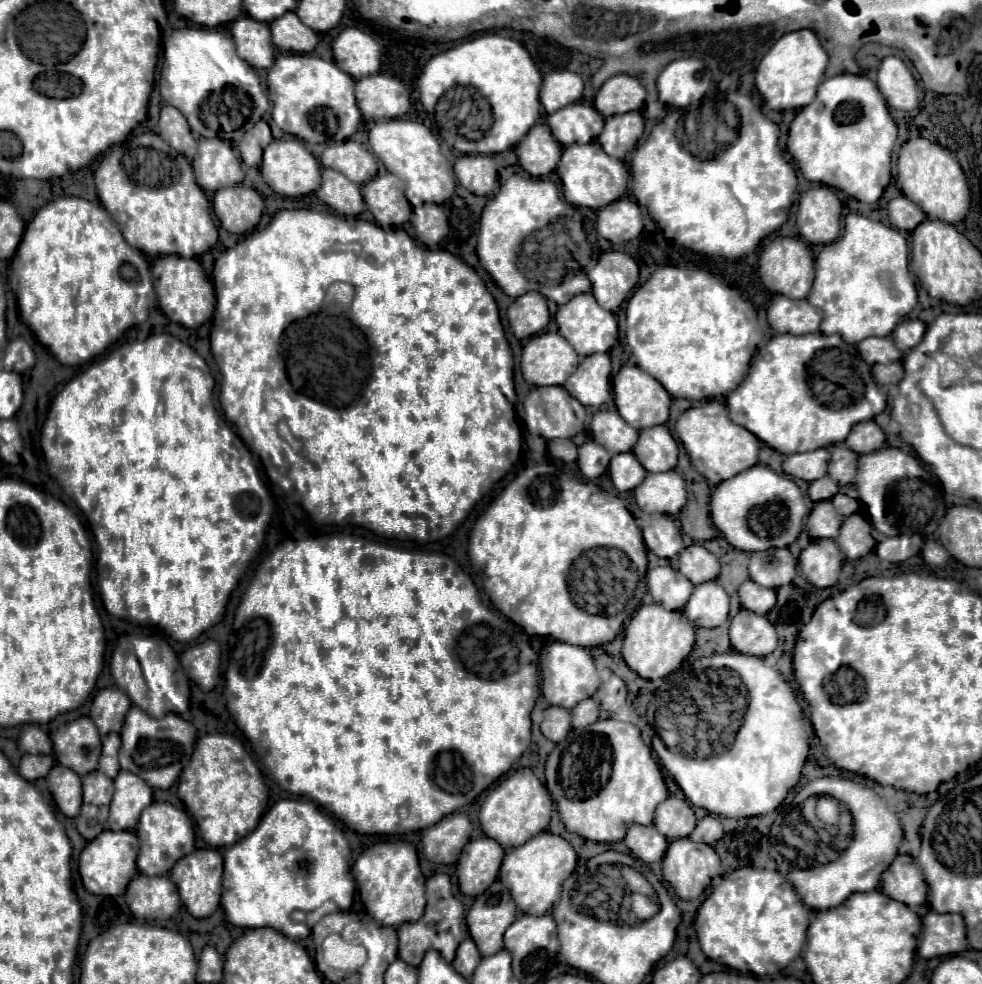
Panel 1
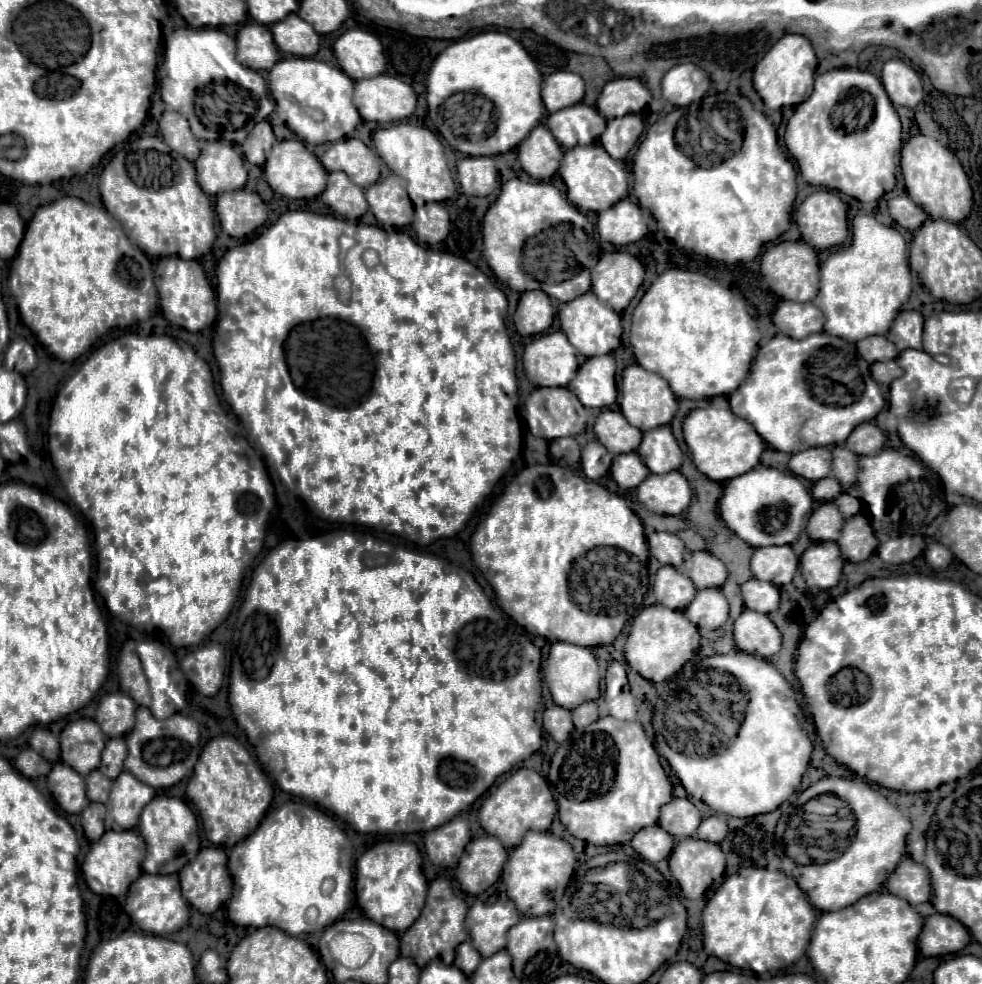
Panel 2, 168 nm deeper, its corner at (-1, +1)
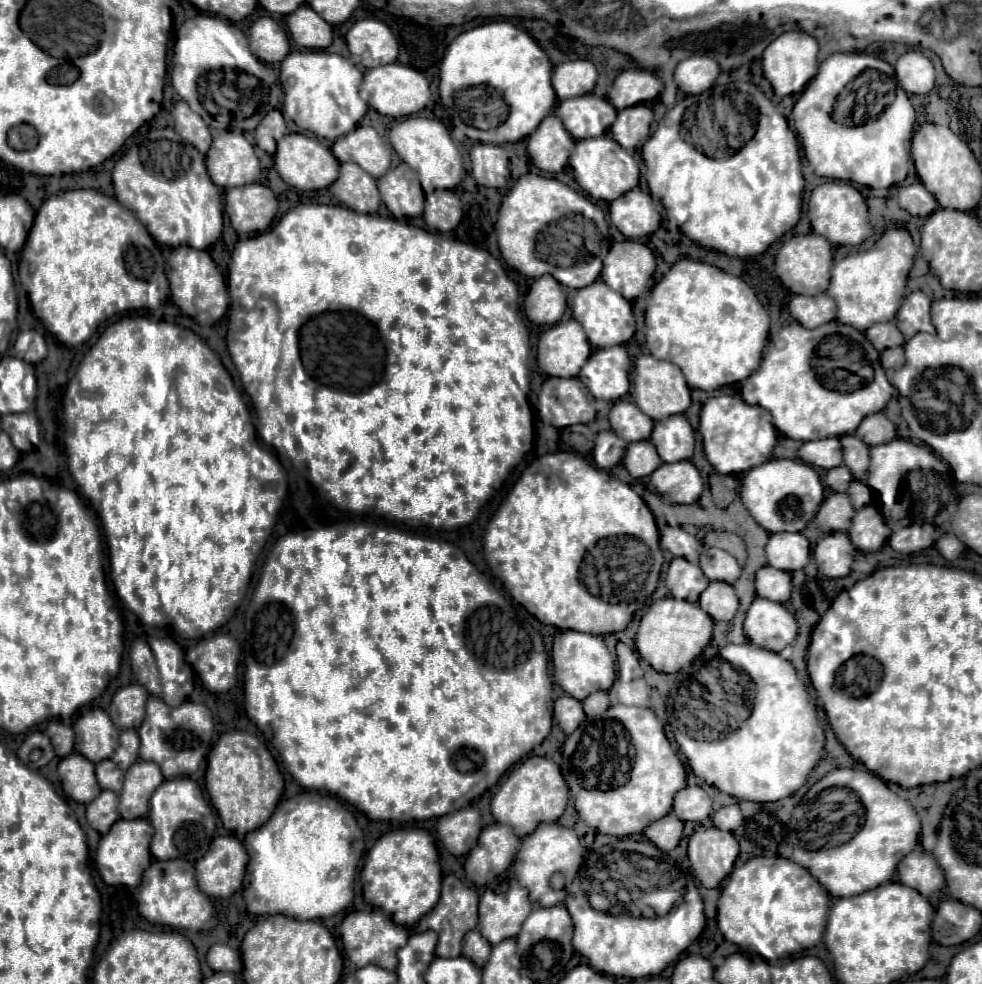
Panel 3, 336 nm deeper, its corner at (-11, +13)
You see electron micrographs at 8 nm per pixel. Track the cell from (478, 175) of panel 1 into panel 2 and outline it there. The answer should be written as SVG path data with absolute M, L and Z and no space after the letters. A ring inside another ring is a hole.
M464 157L458 163L458 181L464 195L486 197L494 191L498 171L492 157Z

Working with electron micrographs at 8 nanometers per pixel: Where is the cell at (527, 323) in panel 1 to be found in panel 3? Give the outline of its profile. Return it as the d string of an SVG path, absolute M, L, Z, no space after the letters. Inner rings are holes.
M552 275L536 279L526 295L526 317L536 325L554 325L562 319L566 309L566 295L562 285Z

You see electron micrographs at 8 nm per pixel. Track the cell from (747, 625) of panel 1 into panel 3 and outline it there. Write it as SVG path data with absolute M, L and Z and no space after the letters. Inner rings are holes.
M756 597L744 619L744 633L750 643L780 653L796 639L798 625L782 603Z

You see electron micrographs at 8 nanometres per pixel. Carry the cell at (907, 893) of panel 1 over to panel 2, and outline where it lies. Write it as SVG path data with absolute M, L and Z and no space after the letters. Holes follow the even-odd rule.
M904 857L900 861L900 865L896 867L896 871L892 871L892 875L886 881L886 889L896 895L906 899L908 903L912 903L912 907L928 901L930 897L930 875L928 869L922 867L920 863L912 861L910 857Z

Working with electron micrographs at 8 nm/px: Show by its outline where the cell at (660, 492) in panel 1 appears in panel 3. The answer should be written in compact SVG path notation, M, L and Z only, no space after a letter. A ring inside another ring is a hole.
M690 461L662 463L650 475L650 483L670 503L696 503L704 489L702 477Z

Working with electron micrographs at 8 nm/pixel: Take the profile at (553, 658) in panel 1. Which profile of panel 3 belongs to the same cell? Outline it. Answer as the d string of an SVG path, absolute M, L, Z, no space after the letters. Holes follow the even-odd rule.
M572 630L559 631L554 638L551 657L554 664L554 681L578 701L586 699L592 691L610 689L616 677L614 659L600 635L586 635Z

